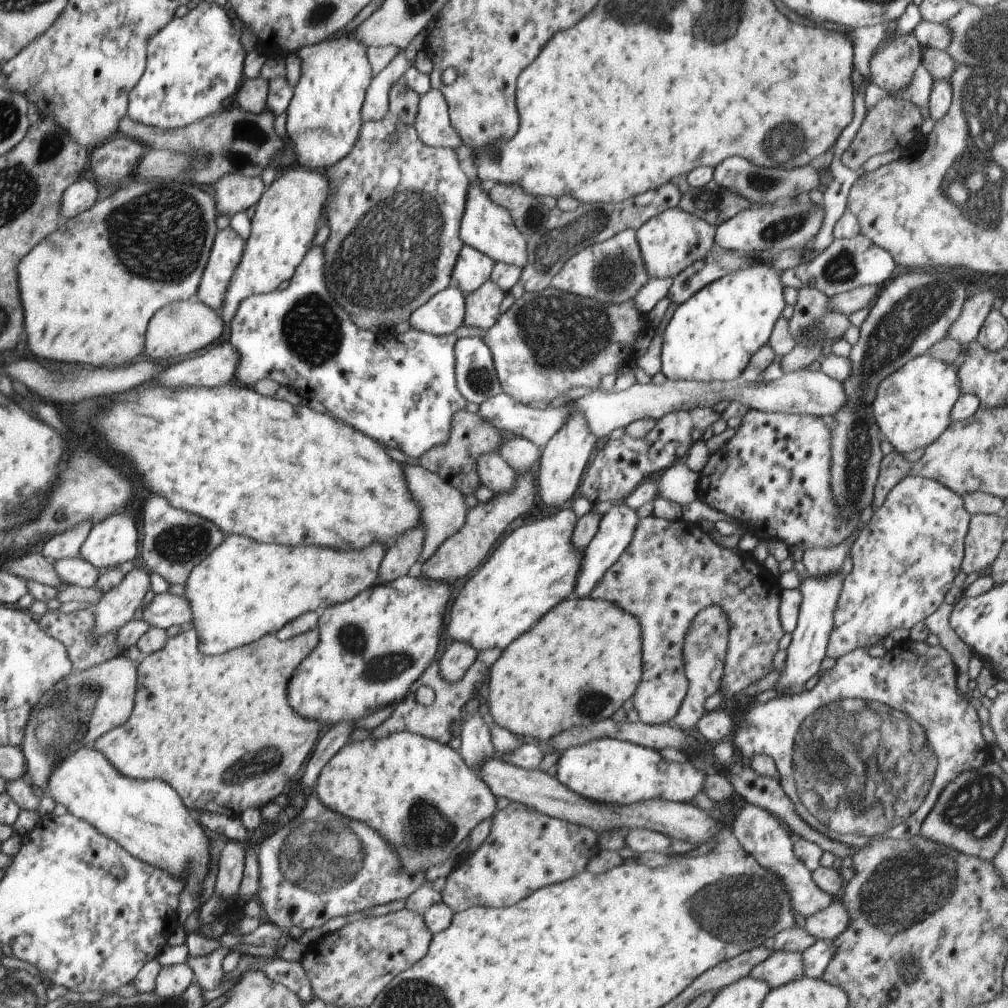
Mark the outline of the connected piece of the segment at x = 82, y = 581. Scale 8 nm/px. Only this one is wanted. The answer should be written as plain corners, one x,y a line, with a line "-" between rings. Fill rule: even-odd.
80,556
73,558
64,558
54,562
58,578
64,580
65,586
74,585
82,588
90,588
96,584
100,578
98,568
92,566
90,562
83,560

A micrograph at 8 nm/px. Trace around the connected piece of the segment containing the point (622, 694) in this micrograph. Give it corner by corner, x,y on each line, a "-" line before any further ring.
570,596
511,642
494,662
486,680
486,701
494,723
519,738
544,744
566,728
610,719
632,698
641,676
638,620
608,600

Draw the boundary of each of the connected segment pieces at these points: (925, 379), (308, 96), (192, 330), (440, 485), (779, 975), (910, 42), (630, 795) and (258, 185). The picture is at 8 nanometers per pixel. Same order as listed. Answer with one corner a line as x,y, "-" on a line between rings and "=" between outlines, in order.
919,355
878,386
872,410
884,440
900,453
926,448
951,424
950,412
961,396
955,369
929,355
=
350,31
337,38
326,39
321,43
315,45
308,45
307,47
302,47
296,54
302,60
301,62
301,76
297,83
293,84
293,96
290,100
289,106
287,108
287,122
285,130
288,136
293,140
295,144
295,155
297,156
297,166
304,167
305,169
312,169
315,171
325,171
329,167
333,167
336,163
341,161
347,154
350,154
352,147
358,140
359,132
361,131
361,126
363,124
361,117
361,108
363,107
363,102
365,99
366,89
369,88
369,84
373,80
373,74
371,71
371,66
367,57
367,46
363,45
363,42
=
192,296
188,300
172,301
166,305
166,310
162,310
162,314
158,314
158,318
154,318
154,326
149,326
144,356
153,361
186,356
190,352
214,344
222,336
222,332
224,324
220,313
214,312
198,298
=
410,462
400,463
405,483
410,491
412,500
419,506
421,520
425,525
425,541
418,562
426,562
436,553
438,547
450,538
463,524
467,513
464,495
455,489
447,480
442,480
436,473
426,470
422,465
=
776,951
764,962
756,964
749,975
766,982
772,989
798,980
804,976
802,953
=
914,33
897,36
870,59
871,82
892,94
906,90
921,64
922,51
=
597,738
586,740
581,745
571,746
563,750
556,766
557,779
568,790
598,802
598,804
612,804
612,806
630,806
636,802
646,802
648,799
662,799
670,802
685,802
691,800
704,791
706,775
704,771
696,769
690,761
670,762
660,755
658,750
647,748
615,738
=
239,174
222,177
212,187
217,198
218,214
233,217
254,206
265,191
260,177
245,177

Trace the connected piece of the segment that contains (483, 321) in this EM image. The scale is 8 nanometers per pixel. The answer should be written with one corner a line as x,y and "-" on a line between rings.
491,278
473,293
465,294
464,324
480,328
484,333
498,320
500,303
506,295

